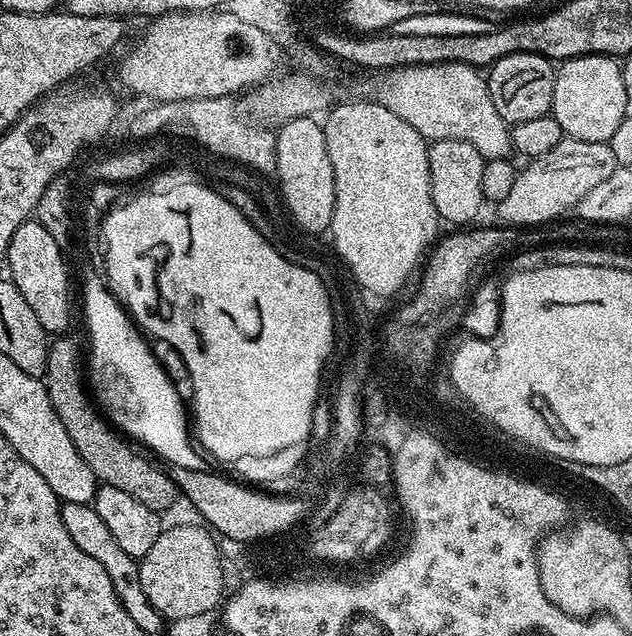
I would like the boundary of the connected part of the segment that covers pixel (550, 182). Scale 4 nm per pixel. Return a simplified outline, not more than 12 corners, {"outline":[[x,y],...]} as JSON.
{"outline":[[563,137],[515,174],[499,220],[533,229],[614,172],[609,143]]}

